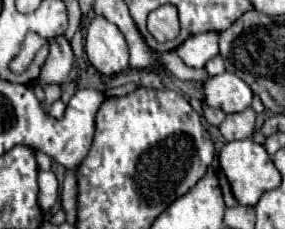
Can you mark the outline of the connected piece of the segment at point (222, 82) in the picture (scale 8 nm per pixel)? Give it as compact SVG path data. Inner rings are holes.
M221 73L205 81L205 103L225 113L239 113L251 107L251 87L233 73Z

